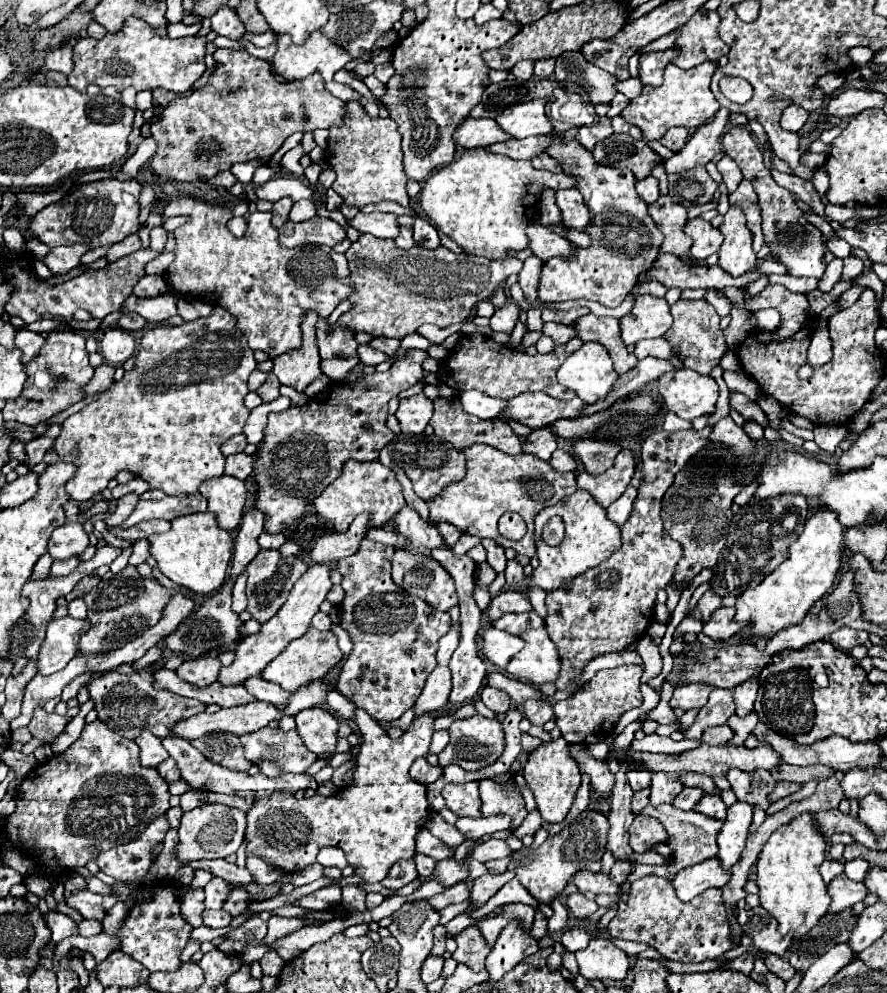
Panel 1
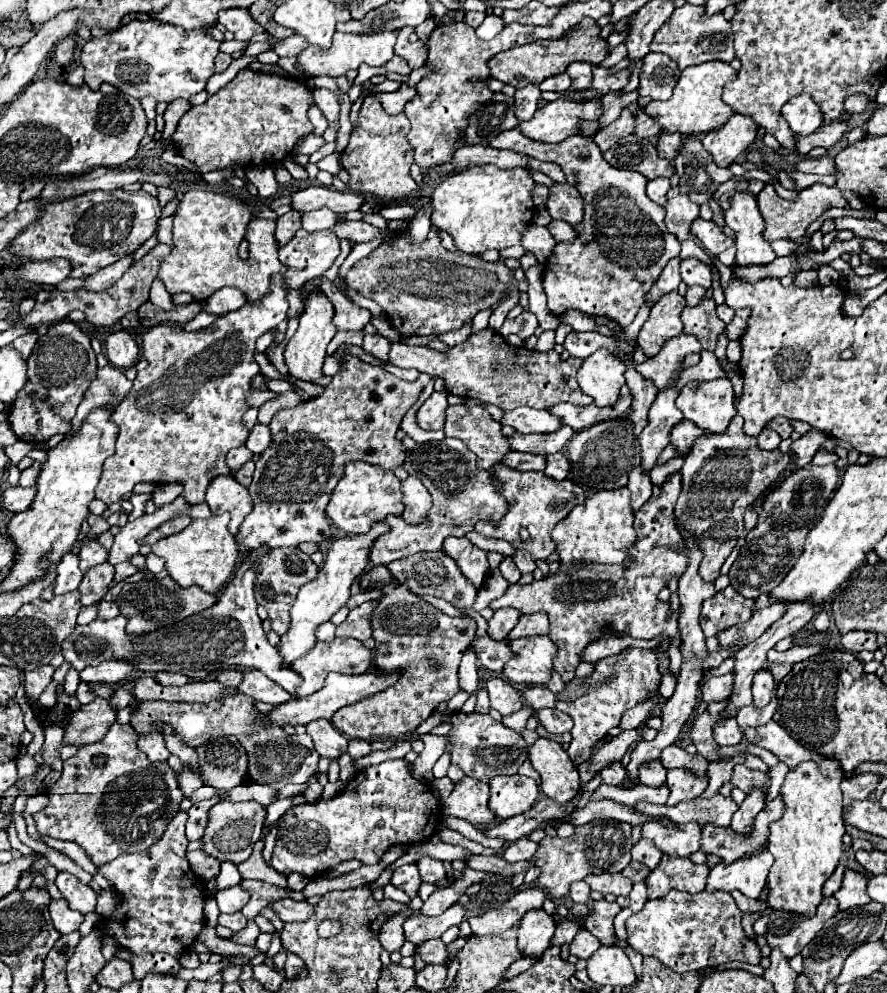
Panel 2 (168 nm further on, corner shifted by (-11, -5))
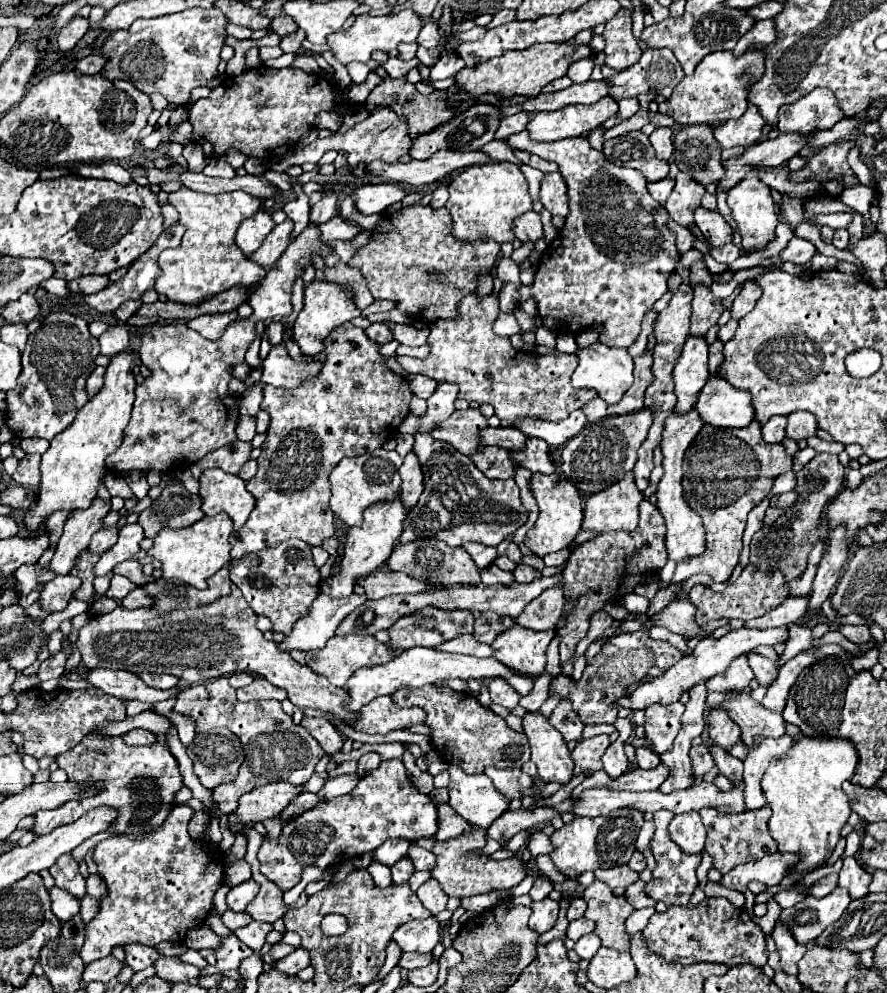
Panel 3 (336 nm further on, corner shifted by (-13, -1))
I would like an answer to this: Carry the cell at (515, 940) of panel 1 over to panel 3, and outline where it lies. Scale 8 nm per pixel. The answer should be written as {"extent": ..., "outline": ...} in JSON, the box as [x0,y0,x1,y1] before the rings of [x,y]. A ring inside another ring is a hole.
{"extent":[529,898,559,934],"outline":[[[545,898],[541,902],[533,902],[531,910],[533,910],[533,914],[529,918],[529,928],[543,934],[553,928],[553,924],[557,920],[557,912],[559,912],[559,902]]]}

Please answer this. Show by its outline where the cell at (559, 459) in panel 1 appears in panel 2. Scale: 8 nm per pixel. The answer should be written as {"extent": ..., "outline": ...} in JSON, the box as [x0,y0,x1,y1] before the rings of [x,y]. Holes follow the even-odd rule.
{"extent":[543,452,569,480],"outline":[[[559,452],[559,454],[553,454],[553,456],[547,456],[547,468],[543,470],[547,476],[553,476],[555,480],[565,480],[567,474],[569,474],[569,460]]]}

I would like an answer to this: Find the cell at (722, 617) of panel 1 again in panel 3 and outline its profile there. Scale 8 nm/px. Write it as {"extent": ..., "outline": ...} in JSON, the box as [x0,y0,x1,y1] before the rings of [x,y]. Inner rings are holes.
{"extent":[747,596,809,628],"outline":[[[789,596],[779,608],[767,612],[761,618],[749,620],[747,626],[751,626],[751,628],[779,628],[779,626],[795,624],[807,614],[807,604],[809,604],[809,596]]]}

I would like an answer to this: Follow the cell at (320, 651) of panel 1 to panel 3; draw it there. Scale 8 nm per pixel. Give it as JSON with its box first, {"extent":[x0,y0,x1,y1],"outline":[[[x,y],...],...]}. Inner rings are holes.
{"extent":[307,634,397,686],"outline":[[[347,634],[347,636],[333,636],[325,648],[321,650],[311,650],[307,652],[307,666],[325,676],[331,684],[335,686],[345,686],[347,680],[353,676],[355,670],[365,668],[365,666],[379,666],[389,660],[393,660],[397,654],[391,650],[387,644],[381,644],[375,640],[375,636],[365,636],[365,634]]]}

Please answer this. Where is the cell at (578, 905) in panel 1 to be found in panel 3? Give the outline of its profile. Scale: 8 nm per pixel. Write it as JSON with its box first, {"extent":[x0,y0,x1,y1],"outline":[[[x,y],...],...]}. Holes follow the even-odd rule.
{"extent":[567,896,587,922],"outline":[[[581,896],[573,898],[573,900],[571,900],[571,906],[569,906],[569,910],[567,910],[567,920],[573,922],[573,920],[581,918],[583,912],[585,912],[585,908],[587,908],[587,904],[585,904],[585,900],[583,900]]]}

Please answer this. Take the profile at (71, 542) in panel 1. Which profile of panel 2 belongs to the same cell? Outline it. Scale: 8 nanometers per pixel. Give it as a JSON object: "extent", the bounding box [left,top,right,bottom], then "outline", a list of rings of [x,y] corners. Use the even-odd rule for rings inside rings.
{"extent":[55,552,83,594],"outline":[[[67,552],[57,566],[55,594],[65,594],[79,588],[81,580],[83,580],[83,572],[79,570],[79,556],[73,552]]]}

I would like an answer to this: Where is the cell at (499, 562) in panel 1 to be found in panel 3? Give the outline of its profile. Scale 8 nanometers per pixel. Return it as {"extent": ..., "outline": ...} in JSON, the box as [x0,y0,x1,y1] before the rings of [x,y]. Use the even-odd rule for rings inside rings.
{"extent":[513,562,541,584],"outline":[[[523,562],[515,568],[513,574],[515,574],[515,580],[517,580],[519,584],[527,584],[527,582],[533,582],[533,580],[541,578],[541,572],[539,572],[539,570],[535,570],[535,568],[531,568],[531,566],[523,564]]]}

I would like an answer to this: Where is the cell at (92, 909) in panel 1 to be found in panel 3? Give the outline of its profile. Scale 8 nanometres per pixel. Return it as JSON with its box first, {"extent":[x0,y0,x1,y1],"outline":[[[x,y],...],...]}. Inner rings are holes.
{"extent":[49,854,85,898],"outline":[[[71,854],[59,856],[59,860],[49,868],[49,874],[55,878],[55,886],[71,892],[75,898],[85,896],[85,878],[79,874],[77,860]]]}

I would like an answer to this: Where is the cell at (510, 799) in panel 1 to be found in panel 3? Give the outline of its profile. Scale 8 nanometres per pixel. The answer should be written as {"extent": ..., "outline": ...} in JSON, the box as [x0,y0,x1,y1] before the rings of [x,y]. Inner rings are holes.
{"extent":[485,766,535,800],"outline":[[[487,766],[485,768],[485,774],[493,780],[495,788],[501,790],[511,800],[513,798],[519,798],[519,788],[527,788],[527,786],[535,784],[535,780],[529,774],[521,772],[519,768],[501,770],[501,768],[495,768],[495,766]]]}

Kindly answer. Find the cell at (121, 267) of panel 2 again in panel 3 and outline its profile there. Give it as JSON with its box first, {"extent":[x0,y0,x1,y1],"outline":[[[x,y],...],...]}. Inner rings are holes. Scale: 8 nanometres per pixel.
{"extent":[67,276,109,294],"outline":[[[83,276],[79,280],[67,282],[69,292],[75,292],[75,294],[95,294],[103,286],[109,286],[109,278],[107,276]]]}

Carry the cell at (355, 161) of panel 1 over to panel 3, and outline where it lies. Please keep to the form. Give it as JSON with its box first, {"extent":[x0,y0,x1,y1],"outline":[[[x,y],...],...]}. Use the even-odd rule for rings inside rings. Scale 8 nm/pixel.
{"extent":[269,108,411,172],"outline":[[[383,108],[379,112],[373,112],[369,114],[363,122],[351,126],[345,134],[337,136],[329,136],[329,138],[323,138],[323,140],[315,140],[311,142],[309,146],[305,148],[295,148],[293,152],[289,152],[287,156],[275,160],[269,164],[269,168],[277,170],[277,172],[285,172],[289,166],[293,164],[305,164],[305,162],[313,162],[317,164],[319,158],[327,152],[327,150],[343,150],[347,154],[347,162],[355,168],[359,162],[365,162],[369,164],[371,160],[383,160],[383,162],[397,162],[401,156],[405,156],[411,148],[411,138],[407,136],[407,122],[405,120],[399,120],[399,116],[395,116],[395,112],[391,112],[389,108]]]}

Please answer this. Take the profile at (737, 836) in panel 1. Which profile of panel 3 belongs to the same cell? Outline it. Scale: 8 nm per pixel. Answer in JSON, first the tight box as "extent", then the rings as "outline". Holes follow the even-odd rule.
{"extent":[743,734,793,810],"outline":[[[783,734],[781,738],[755,738],[755,744],[749,746],[749,754],[743,760],[745,764],[745,772],[743,772],[743,780],[745,780],[745,804],[749,810],[757,810],[761,806],[765,806],[765,796],[761,792],[761,778],[763,772],[767,770],[767,764],[777,758],[783,756],[789,748],[793,746],[793,738],[789,734]]]}

